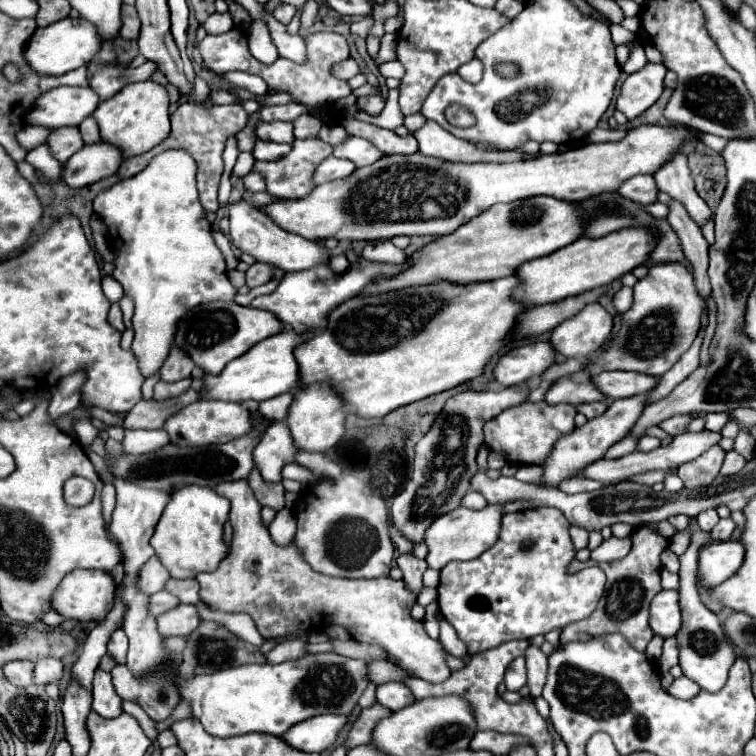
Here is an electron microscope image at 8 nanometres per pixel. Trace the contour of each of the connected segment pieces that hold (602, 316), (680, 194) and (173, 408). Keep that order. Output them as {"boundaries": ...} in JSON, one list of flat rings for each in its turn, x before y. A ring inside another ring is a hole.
{"boundaries":[[[597,302,579,310,551,332,551,344,567,358,583,358,601,348,603,340,613,330,611,314]],[[675,152,673,158,669,162,665,162,665,166,661,166,657,170,657,174,653,174,653,178,655,178,659,190,669,194,673,200,681,202,697,224,703,224,705,220,709,220,713,216,709,206,705,204,705,200,695,192,685,154]],[[191,388,187,392,183,392,181,396,175,396,175,398,169,398,169,400,139,400,133,410,125,416,123,420,123,428,125,430,139,430,139,428,145,428,145,430,153,430,153,428,161,428,165,418,169,418,171,414,179,412,183,406,191,404,191,402,197,402,199,400,199,394]]]}

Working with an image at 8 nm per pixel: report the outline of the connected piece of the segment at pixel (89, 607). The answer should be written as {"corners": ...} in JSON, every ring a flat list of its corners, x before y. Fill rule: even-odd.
{"corners":[[73,570,59,582,51,608,63,618,101,622,113,606,115,584,101,570]]}

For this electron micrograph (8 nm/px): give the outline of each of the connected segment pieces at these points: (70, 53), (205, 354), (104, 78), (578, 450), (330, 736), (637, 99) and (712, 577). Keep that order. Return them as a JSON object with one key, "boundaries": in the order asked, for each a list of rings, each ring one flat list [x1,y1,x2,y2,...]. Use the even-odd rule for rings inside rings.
{"boundaries":[[[63,18,55,24,37,28,33,32,33,38,29,38,29,44,25,48,25,60,29,68,39,76,61,76,79,66,85,66,95,56,99,46,101,46,101,38,95,34,93,24,89,24,83,18,79,20]],[[209,302,193,308,181,318,173,344,191,354,193,362,207,374,219,374,227,362,243,356,263,338,279,334,281,328,283,322,279,322,275,314,269,314,265,310,239,306,237,302]],[[145,62,139,68,125,68,125,66,103,66,95,72,89,80,89,86,97,92,101,100,115,96,123,86,149,80,151,74,157,70,155,62]],[[641,394,641,396,631,396,631,398,621,398,621,400,613,400,611,406,605,410,605,414,589,420,585,426,581,428,575,428,571,434,563,436,551,456,547,458,547,462,543,464,545,468,545,476,543,476,543,484,547,486,557,486,561,480,567,480,567,478,573,478,577,474,577,470,585,468,587,464,603,458,605,450,619,442,621,438,625,438,625,434,631,430,631,426,635,424,635,420,639,418,639,414,643,412,643,406,645,406,645,400,647,400,647,394]],[[337,714,313,716,297,726,291,726,281,738,285,738,289,746,297,746,297,750,323,752,335,744,337,734,345,722,347,718]],[[647,64,635,74,629,74,621,86,615,110,623,112,627,120,643,114,663,92,663,78,667,68,663,64]],[[737,540,729,542,711,542,699,550,697,566,697,586,715,588,733,576,743,564,743,546]]]}

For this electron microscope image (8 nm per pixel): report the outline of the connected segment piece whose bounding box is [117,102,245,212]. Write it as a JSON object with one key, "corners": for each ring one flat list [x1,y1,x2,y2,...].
{"corners":[[183,102,183,104,179,104,179,108,175,110,175,114,171,116,171,134,169,134,161,144,157,144,155,148,151,148,149,152,141,154,141,156,133,156,133,158,123,160,117,174,119,174,121,178,131,178,133,174,141,172,141,170,149,164,149,160,151,160,155,154,159,154,159,152,163,152,163,150,169,150,169,148,185,148,185,150,189,150,189,154,191,154,193,160,197,162,197,190,199,190,201,206,203,206,205,210,209,210,209,212,217,212,217,210,219,210,217,198,207,198,207,174,213,174,213,172,207,172,207,170,219,170,219,148,225,148,227,138,245,128,245,126,241,126,241,124,235,126,235,120,219,120,219,118,231,118,231,116,197,114,197,108,193,108,193,102]]}

